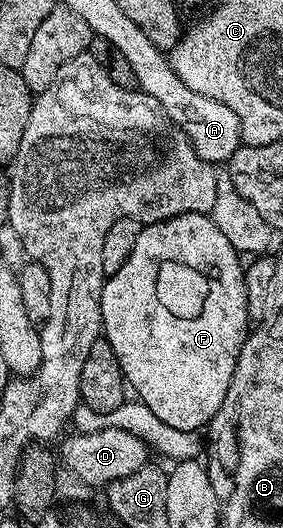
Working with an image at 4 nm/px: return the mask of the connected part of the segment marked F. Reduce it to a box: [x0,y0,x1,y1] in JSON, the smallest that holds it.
[101,212,251,432]

